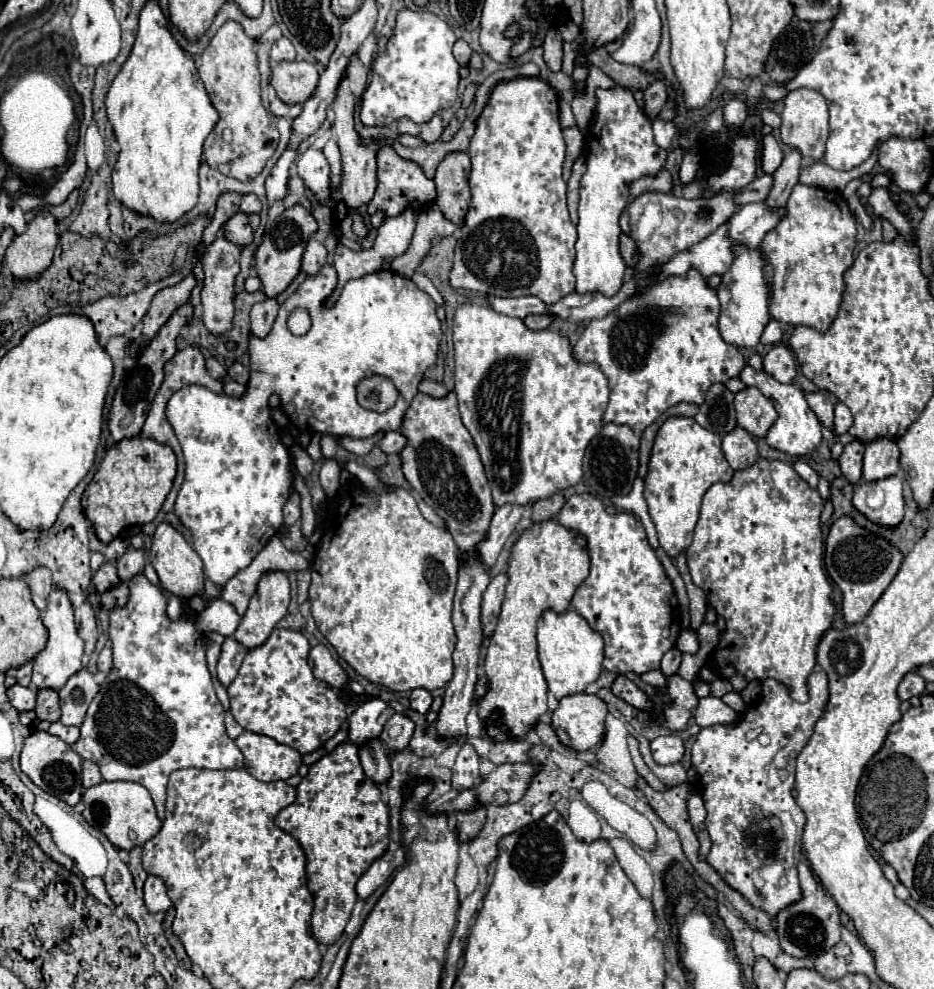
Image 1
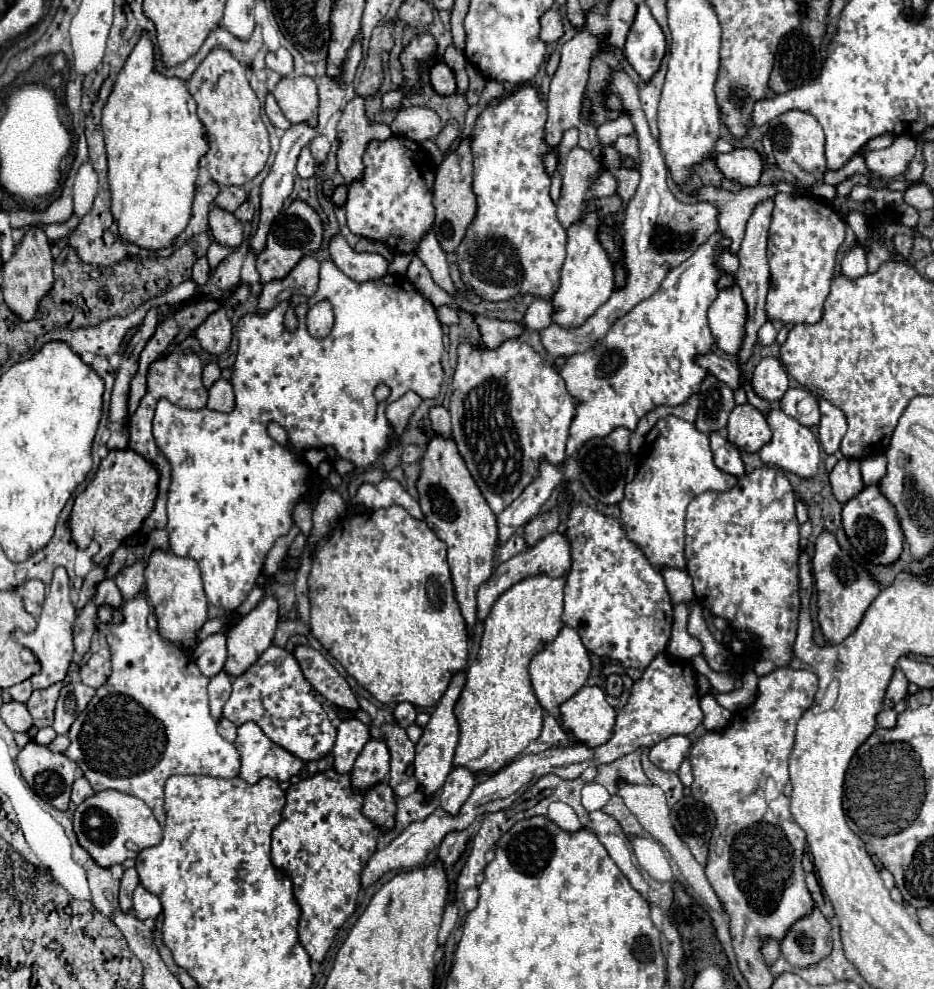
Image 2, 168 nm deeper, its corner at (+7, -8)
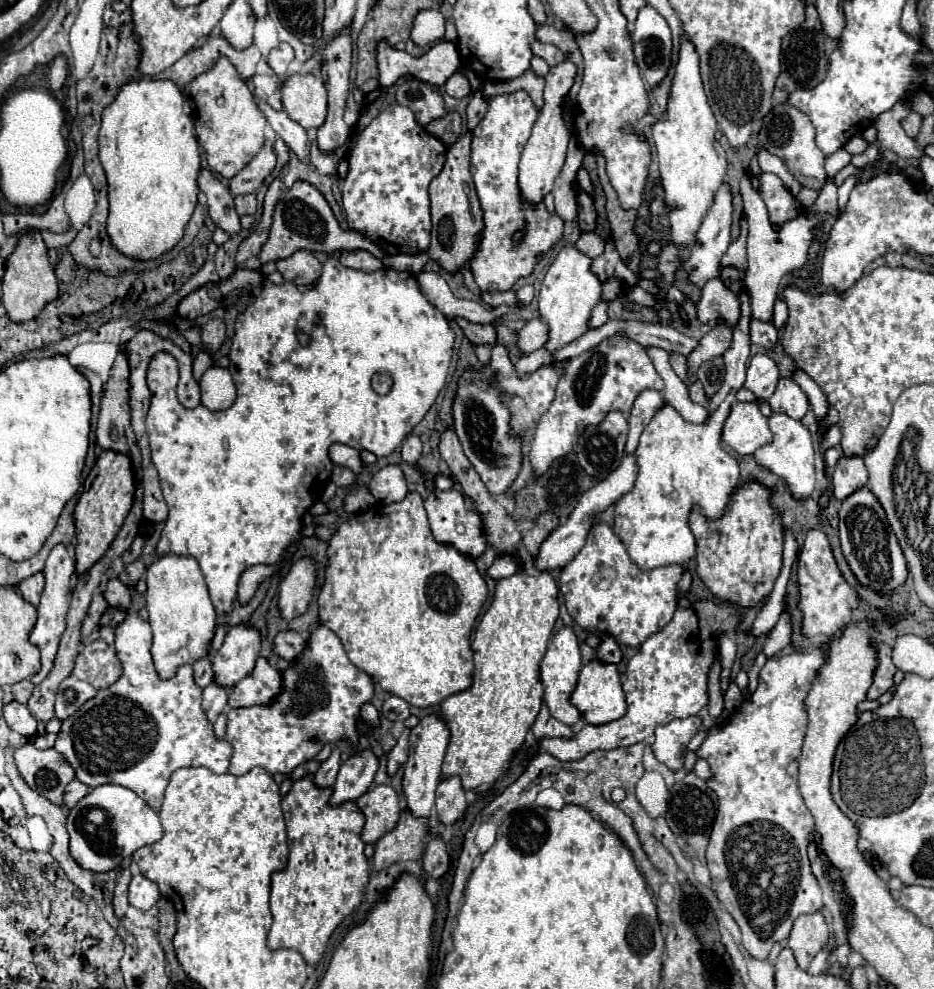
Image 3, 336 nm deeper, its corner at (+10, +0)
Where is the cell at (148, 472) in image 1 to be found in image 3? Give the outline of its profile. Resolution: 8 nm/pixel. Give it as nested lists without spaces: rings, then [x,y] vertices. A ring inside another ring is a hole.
[[[106,450],[98,456],[92,472],[84,480],[84,490],[74,508],[74,524],[76,524],[76,572],[84,574],[90,570],[102,554],[108,550],[112,540],[116,538],[120,526],[124,524],[128,512],[134,504],[136,478],[132,460],[126,454],[118,454]]]

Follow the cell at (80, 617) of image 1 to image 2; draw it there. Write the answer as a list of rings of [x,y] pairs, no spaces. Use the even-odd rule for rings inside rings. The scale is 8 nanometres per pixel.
[[[89,602],[77,616],[75,626],[73,626],[73,642],[75,642],[75,652],[77,656],[83,656],[89,650],[91,636],[95,632],[95,620],[97,620],[97,606]]]

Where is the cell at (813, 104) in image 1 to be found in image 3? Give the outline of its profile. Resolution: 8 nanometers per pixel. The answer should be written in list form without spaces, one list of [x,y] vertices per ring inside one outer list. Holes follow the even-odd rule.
[[[780,104],[780,106],[774,106],[764,116],[758,138],[760,138],[760,144],[770,154],[776,154],[778,158],[782,158],[786,162],[788,170],[794,174],[794,178],[802,186],[820,190],[824,186],[824,182],[826,182],[826,172],[824,172],[824,154],[816,146],[814,136],[816,136],[816,128],[814,128],[814,124],[810,122],[810,118],[804,112],[800,112],[798,108],[794,108],[790,104]]]

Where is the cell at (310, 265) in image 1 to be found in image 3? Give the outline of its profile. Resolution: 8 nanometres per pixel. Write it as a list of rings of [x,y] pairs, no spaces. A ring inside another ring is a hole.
[[[298,250],[292,256],[278,260],[276,270],[284,276],[284,280],[296,286],[310,286],[318,282],[318,278],[310,278],[316,276],[316,260],[318,258],[310,250]]]

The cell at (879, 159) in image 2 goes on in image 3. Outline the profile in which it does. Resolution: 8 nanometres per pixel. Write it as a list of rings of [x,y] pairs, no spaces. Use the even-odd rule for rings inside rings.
[[[858,134],[858,136],[854,136],[844,148],[846,148],[846,152],[850,152],[850,154],[862,154],[868,146],[870,146],[870,142],[864,140],[864,138]]]

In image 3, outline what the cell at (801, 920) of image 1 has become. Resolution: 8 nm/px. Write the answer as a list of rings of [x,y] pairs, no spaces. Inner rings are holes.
[[[822,912],[804,914],[794,920],[786,946],[794,952],[794,958],[802,970],[808,970],[814,954],[822,952],[828,942],[828,926]]]

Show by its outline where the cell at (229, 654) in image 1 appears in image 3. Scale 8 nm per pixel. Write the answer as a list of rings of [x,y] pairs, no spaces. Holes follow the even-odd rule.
[[[210,682],[210,684],[204,688],[202,708],[206,710],[206,716],[208,716],[210,722],[216,722],[218,714],[224,712],[226,700],[228,700],[228,692],[226,692],[226,688],[220,686],[218,682]]]

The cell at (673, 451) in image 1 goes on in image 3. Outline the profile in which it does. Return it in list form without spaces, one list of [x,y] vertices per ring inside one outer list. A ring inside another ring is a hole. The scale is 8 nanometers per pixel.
[[[742,290],[738,294],[740,300],[740,320],[734,328],[734,340],[732,346],[726,350],[724,358],[724,366],[726,366],[726,376],[724,376],[724,384],[718,390],[716,398],[712,398],[712,402],[708,404],[708,412],[710,418],[706,424],[692,424],[686,422],[670,404],[664,404],[654,418],[650,420],[650,424],[644,428],[642,436],[640,436],[640,446],[636,450],[636,464],[638,464],[638,474],[636,474],[636,482],[634,488],[630,492],[626,492],[614,508],[614,532],[618,534],[618,538],[624,542],[630,558],[642,568],[642,570],[652,570],[658,566],[670,566],[670,564],[680,564],[686,566],[694,556],[696,556],[696,542],[694,536],[688,528],[688,514],[692,506],[700,506],[700,510],[708,516],[708,518],[720,518],[730,492],[734,490],[734,486],[738,484],[740,478],[740,470],[738,470],[738,462],[722,448],[720,444],[720,432],[724,426],[724,420],[730,412],[730,406],[734,402],[736,392],[742,388],[744,384],[744,376],[746,376],[746,362],[750,358],[750,320],[752,320],[752,306],[750,306],[750,294],[746,290]]]

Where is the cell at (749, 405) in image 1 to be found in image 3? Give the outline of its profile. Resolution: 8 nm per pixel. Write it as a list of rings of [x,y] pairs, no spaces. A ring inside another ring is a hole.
[[[734,402],[722,428],[722,440],[738,454],[754,454],[772,440],[768,420],[756,402]]]

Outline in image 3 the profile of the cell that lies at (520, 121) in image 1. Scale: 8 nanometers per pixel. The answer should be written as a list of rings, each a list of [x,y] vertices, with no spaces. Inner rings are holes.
[[[518,90],[512,94],[494,96],[488,100],[488,112],[476,126],[472,134],[472,176],[476,184],[476,192],[480,198],[480,206],[484,212],[484,230],[478,244],[478,250],[474,258],[468,262],[474,280],[482,292],[506,292],[510,290],[516,280],[530,276],[536,268],[536,264],[544,258],[544,254],[562,238],[564,232],[564,220],[558,214],[550,214],[544,206],[544,202],[528,202],[522,198],[520,186],[518,186],[518,162],[522,156],[522,150],[530,138],[530,130],[538,118],[538,108],[534,106],[528,92]],[[520,232],[520,240],[514,240],[514,234]]]

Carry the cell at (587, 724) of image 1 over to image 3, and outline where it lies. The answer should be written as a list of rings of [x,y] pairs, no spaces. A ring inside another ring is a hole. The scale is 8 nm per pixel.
[[[598,660],[586,664],[580,670],[578,684],[576,684],[576,690],[574,690],[572,698],[570,698],[570,702],[572,702],[572,706],[578,708],[582,720],[586,724],[592,724],[592,726],[608,724],[608,722],[614,722],[618,718],[622,718],[626,714],[626,702],[624,702],[620,674],[618,674],[616,666],[608,666],[608,664],[602,664]]]

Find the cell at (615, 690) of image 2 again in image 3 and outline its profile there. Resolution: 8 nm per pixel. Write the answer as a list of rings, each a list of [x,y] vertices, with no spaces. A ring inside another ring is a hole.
[[[602,636],[602,644],[598,646],[598,660],[604,664],[618,664],[622,660],[622,652],[612,636]]]

